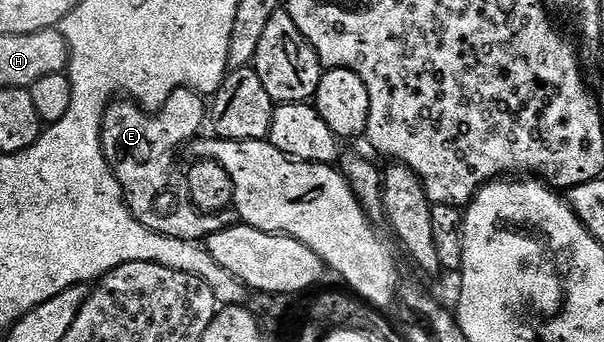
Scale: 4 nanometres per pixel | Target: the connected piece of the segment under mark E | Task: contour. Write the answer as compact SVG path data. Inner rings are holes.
M183 87L174 92L166 101L166 105L155 113L149 113L138 103L113 101L108 104L102 121L104 156L112 165L112 172L116 175L118 185L124 194L124 203L130 209L130 213L146 229L166 237L174 237L178 241L198 243L207 240L208 236L218 233L226 226L224 215L207 215L196 208L190 197L185 168L183 166L180 168L180 159L176 156L183 143L185 145L191 144L201 134L200 126L203 123L205 126L205 96L198 91L192 91L189 87Z

